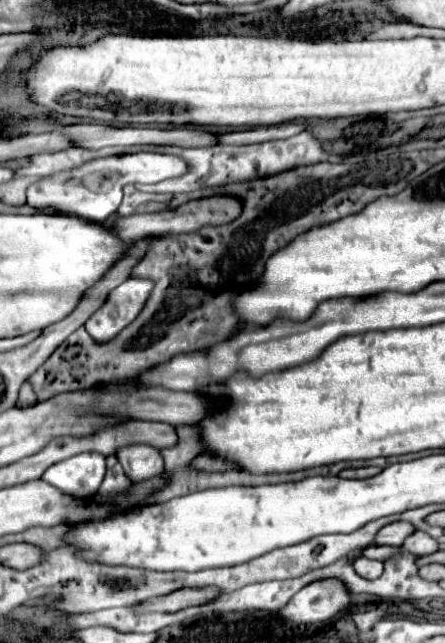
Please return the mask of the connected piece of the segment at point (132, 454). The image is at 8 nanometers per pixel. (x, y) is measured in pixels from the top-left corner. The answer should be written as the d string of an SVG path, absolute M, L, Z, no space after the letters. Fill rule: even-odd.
M127 444L117 448L117 458L123 464L131 482L147 480L163 470L161 450L151 444Z

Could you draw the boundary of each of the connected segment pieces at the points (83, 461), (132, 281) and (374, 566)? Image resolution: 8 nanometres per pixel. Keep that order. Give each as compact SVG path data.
M99 452L75 454L45 470L43 480L65 494L91 498L97 494L105 476L105 456Z
M129 278L121 286L117 286L107 302L87 320L85 328L95 342L107 342L115 338L143 308L147 302L147 294L151 294L153 282L141 278Z
M357 558L355 560L355 572L367 580L373 580L373 578L379 578L381 572L383 572L383 562L379 560L369 560L369 558Z

